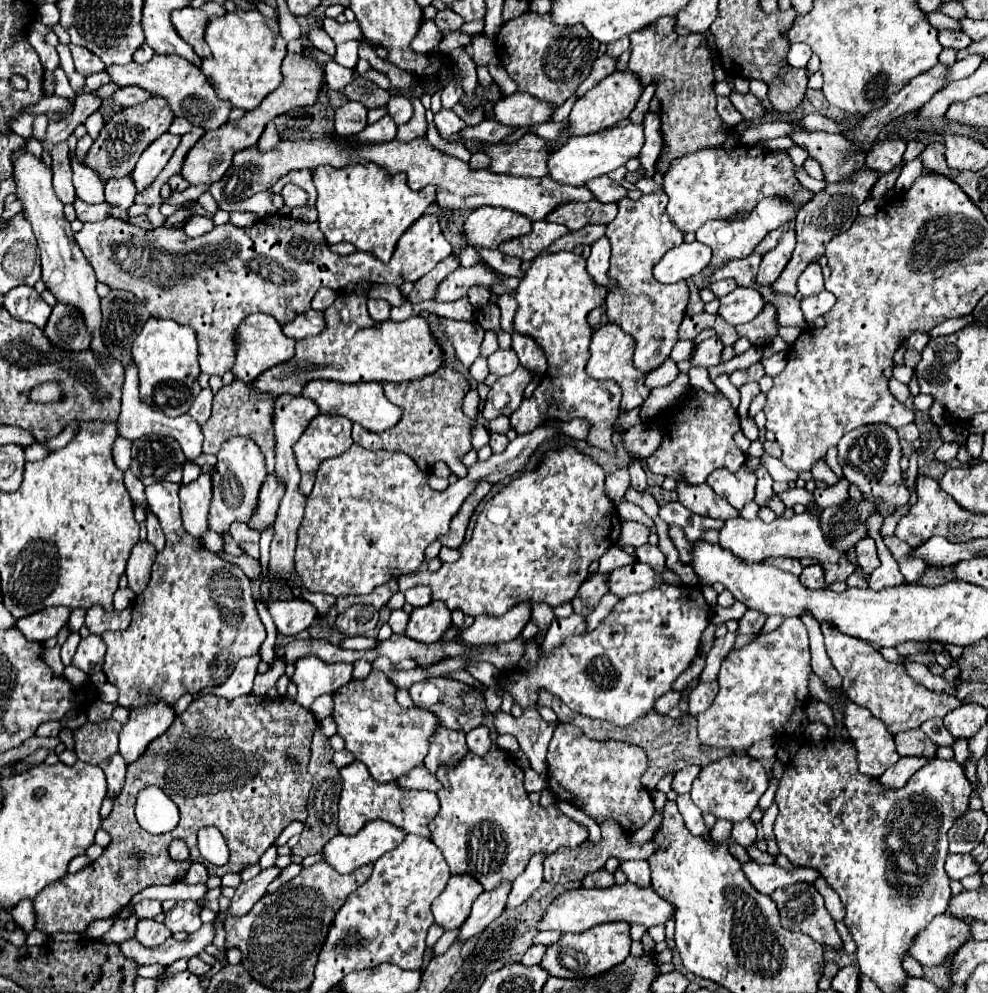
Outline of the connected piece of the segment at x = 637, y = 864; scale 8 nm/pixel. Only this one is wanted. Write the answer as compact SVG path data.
M630 860L630 862L620 862L620 868L628 876L630 882L634 882L640 888L650 886L650 868L646 860Z

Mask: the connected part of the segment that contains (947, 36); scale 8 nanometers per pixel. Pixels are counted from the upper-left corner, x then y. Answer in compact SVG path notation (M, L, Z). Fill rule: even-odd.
M940 30L938 40L940 40L942 46L950 46L950 48L956 48L956 50L962 50L972 42L964 32L958 32L958 30Z

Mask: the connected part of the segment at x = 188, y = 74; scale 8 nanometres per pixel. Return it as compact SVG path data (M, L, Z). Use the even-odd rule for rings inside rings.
M154 54L154 58L146 64L132 62L132 64L124 64L124 66L106 66L106 72L108 72L110 80L116 82L118 86L134 86L136 84L156 96L164 96L170 102L174 116L182 116L182 118L190 120L194 126L202 126L204 130L208 130L208 126L222 126L228 120L232 106L216 96L212 84L208 84L206 76L200 72L198 66L190 64L188 60L184 60L176 54L172 54L172 56Z

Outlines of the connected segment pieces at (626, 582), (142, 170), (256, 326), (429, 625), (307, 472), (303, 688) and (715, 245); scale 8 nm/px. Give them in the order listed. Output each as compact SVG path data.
M642 562L636 564L628 564L624 568L616 568L608 574L608 590L612 594L616 594L618 598L624 598L628 594L638 594L638 592L646 592L648 588L652 588L658 580L668 580L670 584L678 584L678 576L672 574L670 570L664 572L662 578L656 576L656 572Z
M162 134L156 142L152 142L140 156L140 160L134 166L132 178L136 182L138 192L152 184L156 180L156 176L162 172L162 168L168 164L172 152L178 148L180 144L180 136L172 136L172 134Z
M252 314L242 322L242 326L238 330L238 352L236 352L236 364L234 364L232 372L238 380L252 382L252 380L256 380L256 376L260 376L260 372L266 372L272 366L292 360L294 346L296 346L296 340L284 336L282 326L276 324L276 320L272 316Z
M430 602L428 606L414 608L406 626L406 636L424 644L438 642L446 628L452 624L452 612L442 602Z
M318 414L294 444L296 462L302 474L300 484L308 496L314 486L314 476L322 460L342 454L352 446L352 422L348 418Z
M316 656L300 658L292 676L292 682L298 686L296 702L308 708L316 696L334 694L352 680L352 670L352 664L328 664Z
M764 198L746 216L746 220L736 220L736 222L728 222L728 220L708 220L708 224L704 224L700 230L696 230L696 240L704 242L704 244L708 244L712 248L712 262L710 262L710 266L720 266L726 260L750 256L752 250L758 246L758 242L770 230L778 228L786 220L794 220L794 216L796 216L796 210L788 202L784 202L780 198Z

